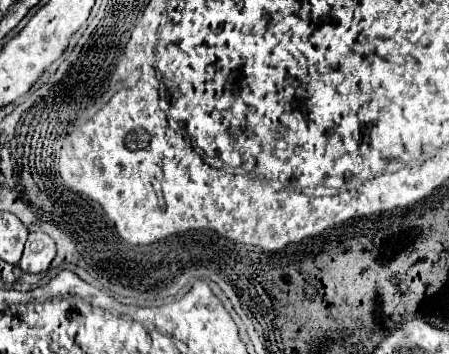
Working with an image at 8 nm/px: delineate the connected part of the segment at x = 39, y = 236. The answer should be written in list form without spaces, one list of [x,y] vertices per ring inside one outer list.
[[[43,231],[29,233],[23,257],[19,261],[19,269],[23,269],[25,273],[31,273],[31,275],[45,273],[51,267],[53,259],[55,259],[53,239]]]

